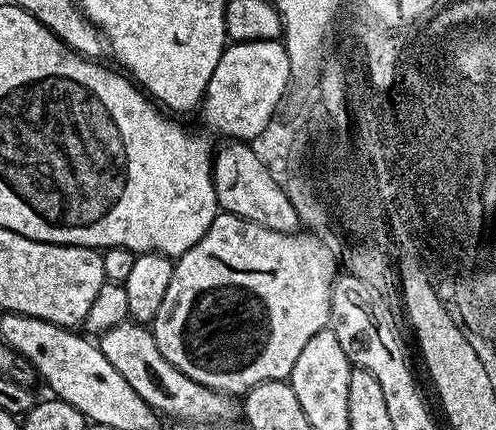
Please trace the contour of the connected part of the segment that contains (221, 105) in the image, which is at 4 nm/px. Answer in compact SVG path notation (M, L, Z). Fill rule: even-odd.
M241 40L227 45L218 58L218 66L214 66L214 74L210 74L208 89L204 91L202 113L204 120L217 132L229 141L242 140L251 142L256 136L261 135L276 114L281 100L289 90L292 80L290 74L290 58L286 54L283 43L275 40Z

